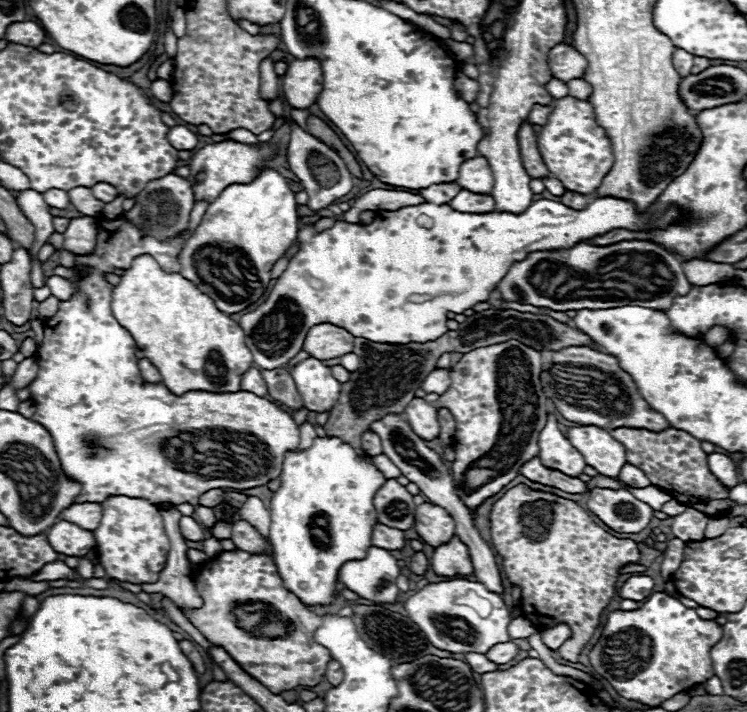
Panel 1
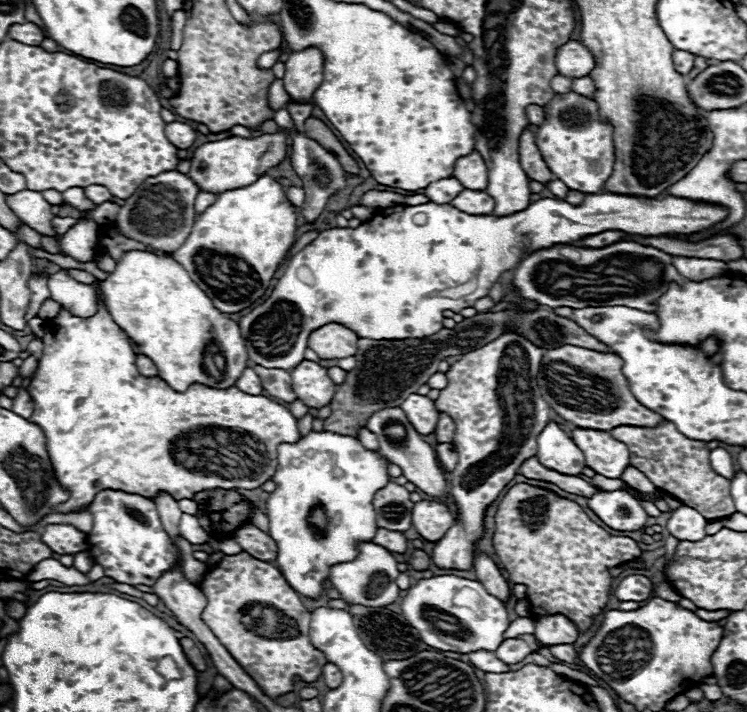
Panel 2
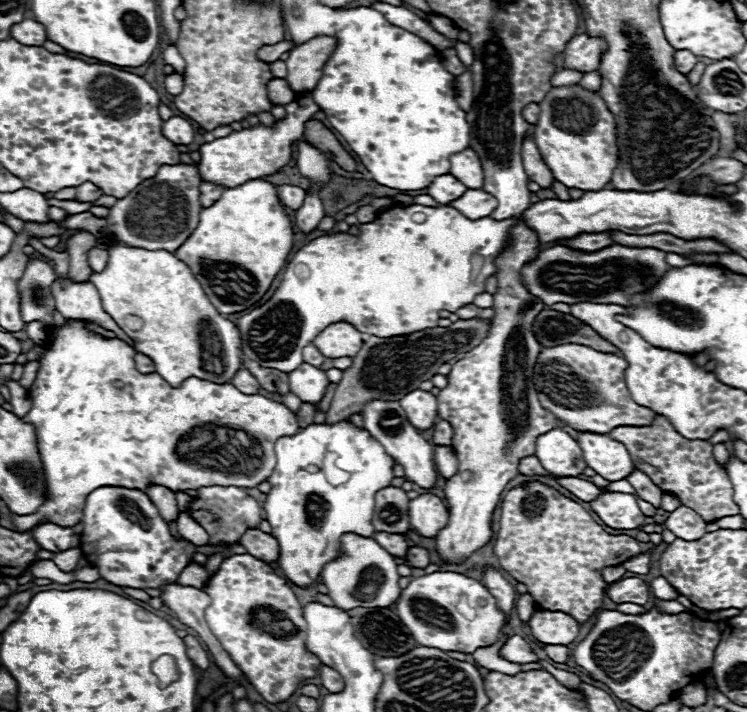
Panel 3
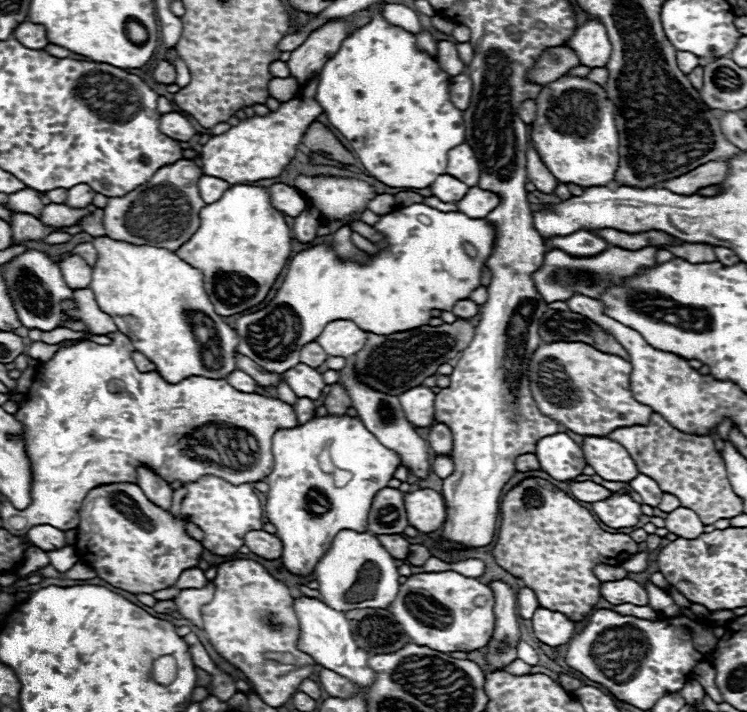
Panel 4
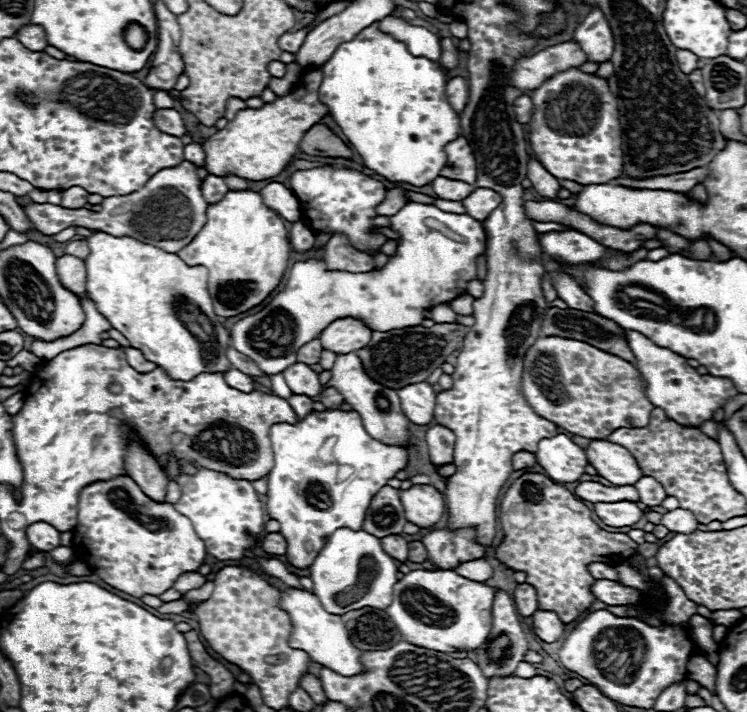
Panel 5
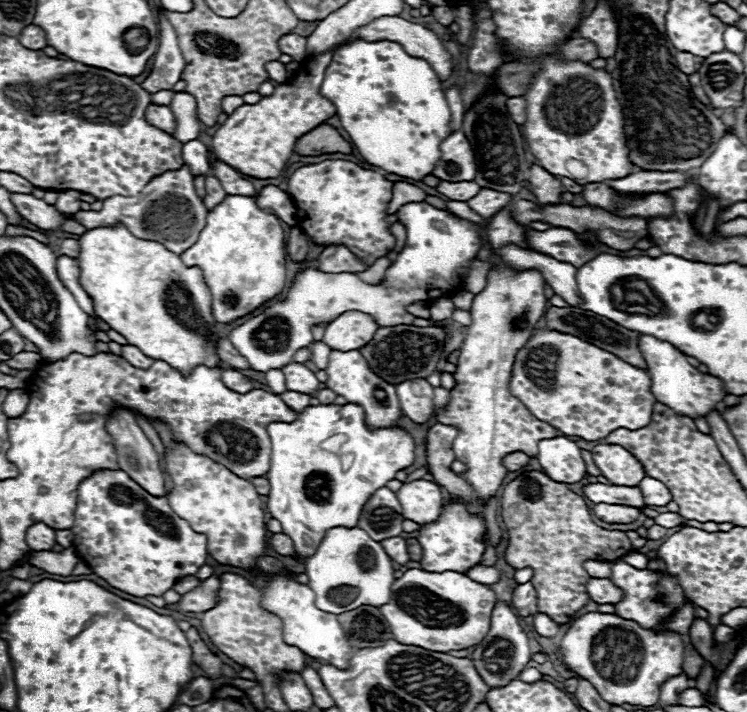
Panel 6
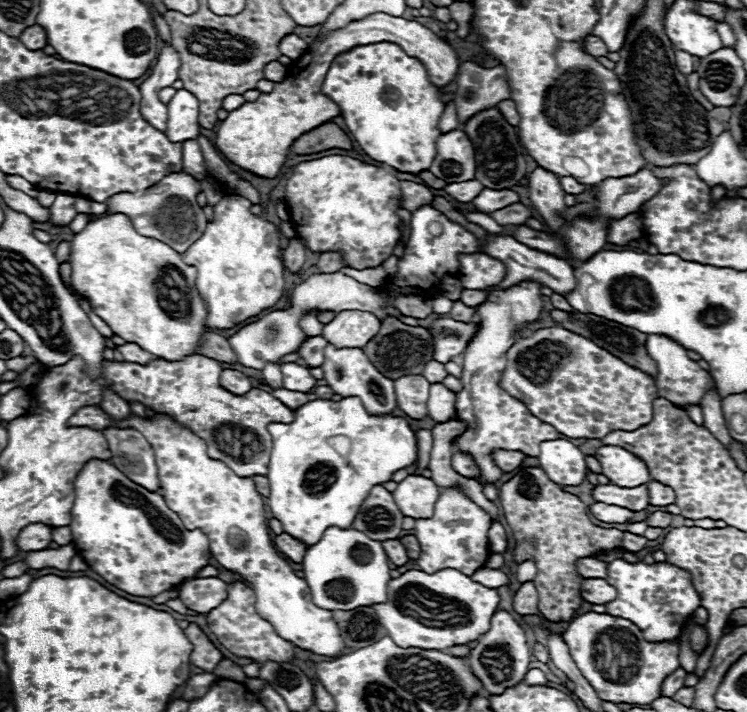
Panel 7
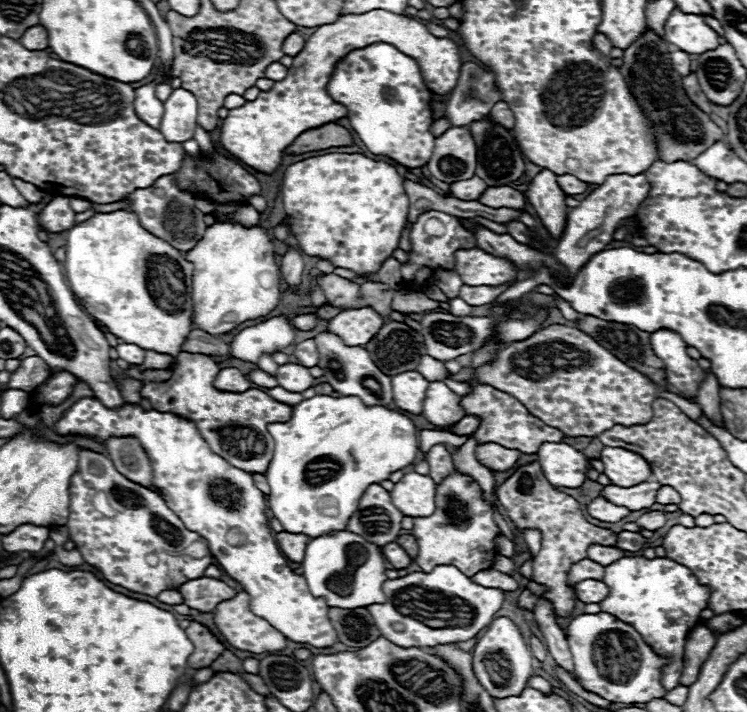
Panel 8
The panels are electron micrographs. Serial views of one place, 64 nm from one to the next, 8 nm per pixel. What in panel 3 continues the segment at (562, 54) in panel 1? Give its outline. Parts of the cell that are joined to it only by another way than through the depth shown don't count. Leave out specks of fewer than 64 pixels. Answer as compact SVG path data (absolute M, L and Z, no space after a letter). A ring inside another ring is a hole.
M586 34L574 36L564 48L564 68L578 72L592 72L600 66L600 54L606 48L604 40L588 38Z

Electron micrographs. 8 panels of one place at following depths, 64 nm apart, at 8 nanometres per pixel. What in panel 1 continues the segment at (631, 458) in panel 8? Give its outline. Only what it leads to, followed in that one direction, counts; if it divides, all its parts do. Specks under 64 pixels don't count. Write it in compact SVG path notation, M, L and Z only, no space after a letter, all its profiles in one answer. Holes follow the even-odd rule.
M576 426L568 428L566 438L584 456L586 464L596 468L604 476L618 476L626 464L624 446L614 440L608 430L598 426Z

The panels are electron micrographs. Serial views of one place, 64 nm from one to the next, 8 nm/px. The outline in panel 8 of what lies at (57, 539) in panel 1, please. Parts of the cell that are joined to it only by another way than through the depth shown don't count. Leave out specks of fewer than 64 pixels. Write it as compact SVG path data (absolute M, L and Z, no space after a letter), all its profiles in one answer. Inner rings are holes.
M22 524L12 534L2 536L2 544L8 552L38 552L44 548L44 542L50 536L50 528Z

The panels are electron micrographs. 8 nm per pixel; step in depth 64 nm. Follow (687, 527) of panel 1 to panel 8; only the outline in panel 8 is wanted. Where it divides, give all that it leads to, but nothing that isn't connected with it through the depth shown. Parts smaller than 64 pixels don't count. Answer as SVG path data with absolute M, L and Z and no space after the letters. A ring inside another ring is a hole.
M648 512L648 514L640 516L636 520L636 524L640 524L646 530L658 530L658 528L662 528L666 524L666 514L664 512Z

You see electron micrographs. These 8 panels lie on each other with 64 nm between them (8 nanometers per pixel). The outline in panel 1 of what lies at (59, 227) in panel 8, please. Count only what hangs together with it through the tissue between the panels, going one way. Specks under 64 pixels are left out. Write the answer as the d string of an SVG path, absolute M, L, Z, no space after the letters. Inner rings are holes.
M98 182L98 184L94 184L94 186L92 186L92 192L94 192L94 196L96 196L98 200L102 200L102 202L112 202L112 200L118 196L116 188L110 186L108 182Z

